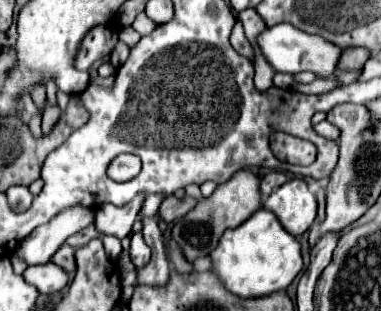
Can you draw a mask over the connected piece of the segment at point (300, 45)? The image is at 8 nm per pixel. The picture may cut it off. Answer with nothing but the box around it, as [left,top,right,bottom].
[258,23,342,79]

